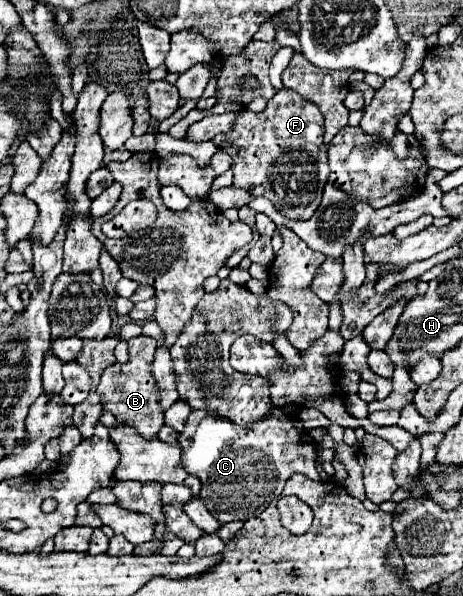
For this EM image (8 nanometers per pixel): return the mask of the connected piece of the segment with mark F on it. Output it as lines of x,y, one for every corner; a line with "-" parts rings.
279,90
263,112
241,110
229,134
211,140
233,156
233,186
263,196
289,220
309,220
321,204
329,178
327,148
323,144
323,116
319,108
293,90

